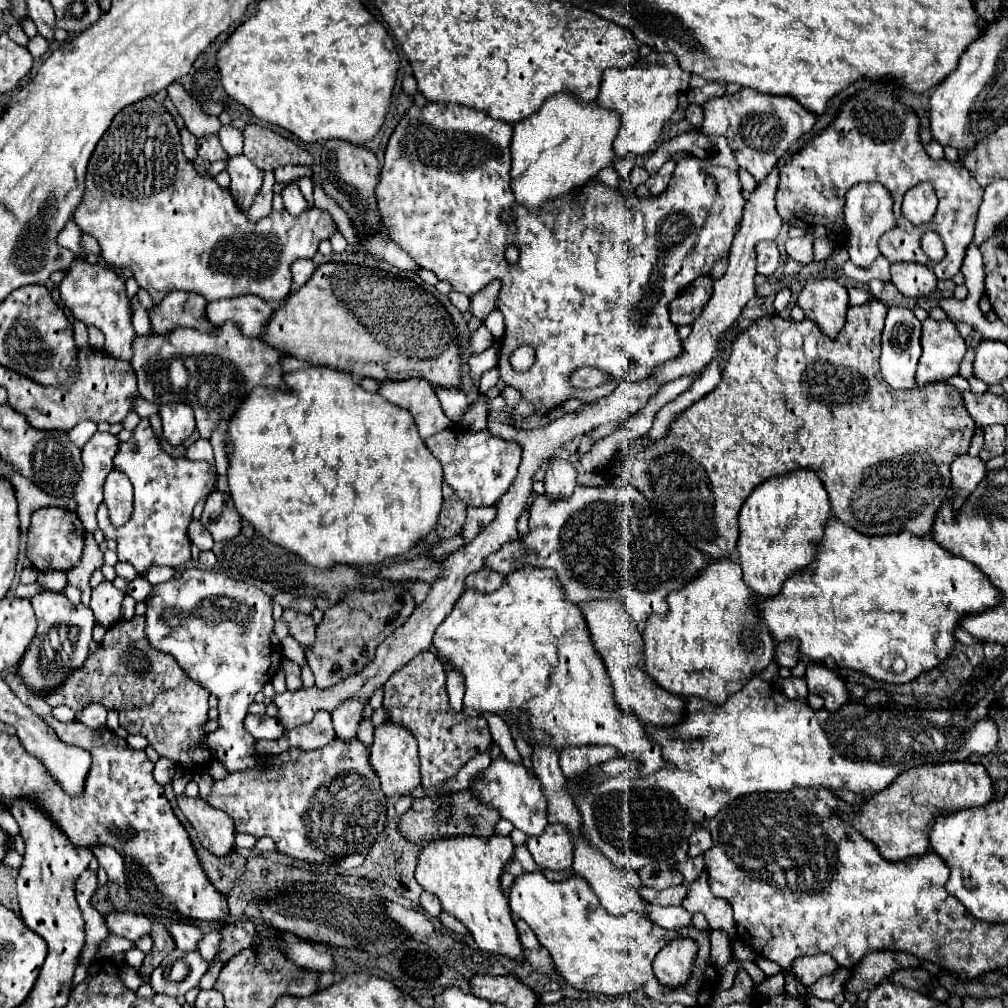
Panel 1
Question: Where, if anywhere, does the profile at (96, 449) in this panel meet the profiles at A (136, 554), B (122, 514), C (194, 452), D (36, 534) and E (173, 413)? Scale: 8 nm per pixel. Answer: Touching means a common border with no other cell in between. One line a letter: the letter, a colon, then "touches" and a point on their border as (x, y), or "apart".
A: touches (96, 515)
B: touches (104, 484)
C: apart
D: touches (80, 520)
E: apart

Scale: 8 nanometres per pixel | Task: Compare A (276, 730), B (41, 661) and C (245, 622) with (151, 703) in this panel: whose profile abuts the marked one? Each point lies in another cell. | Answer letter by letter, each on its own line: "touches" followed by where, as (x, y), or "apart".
A: apart
B: touches (81, 665)
C: touches (174, 657)

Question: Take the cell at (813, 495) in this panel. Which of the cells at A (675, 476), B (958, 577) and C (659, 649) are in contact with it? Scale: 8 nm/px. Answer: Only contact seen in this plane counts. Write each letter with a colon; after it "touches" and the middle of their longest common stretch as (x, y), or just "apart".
A: touches (776, 476)
B: touches (804, 568)
C: touches (745, 583)

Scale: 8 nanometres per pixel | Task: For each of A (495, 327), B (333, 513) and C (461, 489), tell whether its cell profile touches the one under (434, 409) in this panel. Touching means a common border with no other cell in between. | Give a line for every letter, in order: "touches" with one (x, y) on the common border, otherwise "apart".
A: apart
B: touches (407, 410)
C: touches (439, 432)

